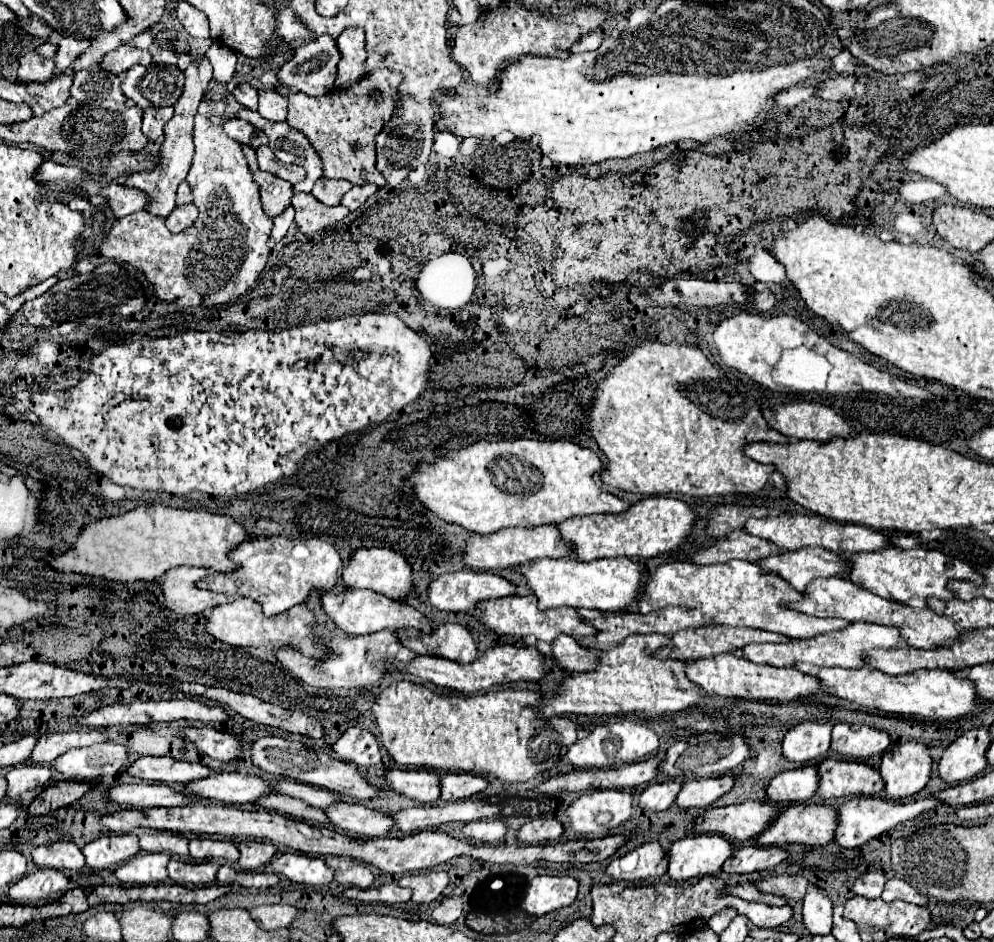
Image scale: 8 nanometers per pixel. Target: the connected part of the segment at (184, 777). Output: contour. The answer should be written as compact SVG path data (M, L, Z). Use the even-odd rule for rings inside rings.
M140 757L128 773L132 777L142 777L140 781L158 781L158 783L192 783L212 775L212 769L202 763L178 761L174 757Z

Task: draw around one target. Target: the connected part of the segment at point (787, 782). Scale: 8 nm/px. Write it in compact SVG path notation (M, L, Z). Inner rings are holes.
M806 765L794 771L778 773L768 789L766 795L772 803L788 805L788 803L804 803L816 795L818 789L818 767Z

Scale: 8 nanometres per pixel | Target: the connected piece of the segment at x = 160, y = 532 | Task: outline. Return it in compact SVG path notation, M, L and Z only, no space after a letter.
M142 505L124 515L104 517L84 525L74 547L64 555L50 559L50 567L60 573L80 573L114 583L154 581L160 579L166 569L178 565L230 573L236 569L236 565L228 559L228 551L246 539L250 539L250 535L244 531L244 527L226 515Z

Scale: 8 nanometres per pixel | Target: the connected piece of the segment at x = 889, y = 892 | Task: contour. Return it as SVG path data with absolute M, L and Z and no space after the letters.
M888 879L886 887L882 891L882 899L884 901L902 899L902 901L908 901L914 905L926 905L926 897L922 897L910 883L906 883L902 879Z

